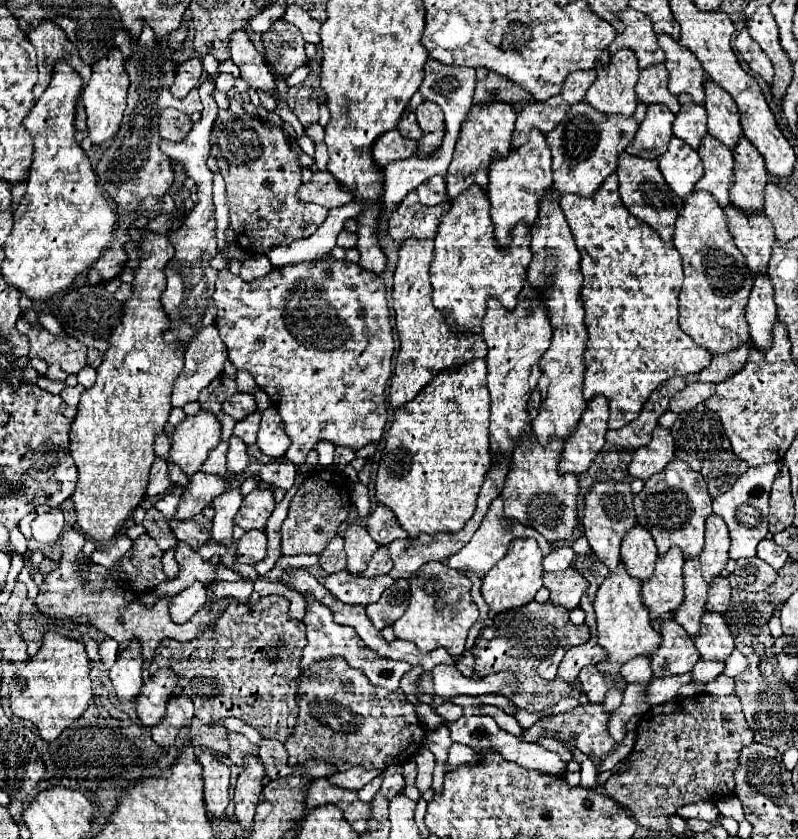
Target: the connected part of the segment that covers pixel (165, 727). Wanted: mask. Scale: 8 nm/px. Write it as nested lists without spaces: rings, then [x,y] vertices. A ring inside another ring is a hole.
[[[171,697],[171,703],[167,703],[167,713],[161,719],[159,727],[151,729],[153,741],[163,751],[167,751],[175,743],[179,731],[191,723],[191,719],[193,719],[193,703],[191,703],[191,699],[187,699],[187,697]]]

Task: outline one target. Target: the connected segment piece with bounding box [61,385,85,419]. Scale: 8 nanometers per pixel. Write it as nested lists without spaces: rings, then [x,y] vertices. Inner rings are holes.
[[[77,385],[77,387],[65,387],[63,393],[61,393],[61,399],[67,403],[67,409],[65,409],[65,415],[69,419],[75,419],[77,415],[77,405],[79,405],[79,395],[81,391],[85,391],[83,385]]]

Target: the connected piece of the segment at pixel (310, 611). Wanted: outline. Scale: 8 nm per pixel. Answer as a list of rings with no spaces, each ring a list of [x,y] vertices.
[[[307,593],[307,595],[305,595],[305,601],[307,601],[307,611],[305,611],[305,617],[301,619],[301,623],[305,625],[307,645],[305,645],[303,657],[301,657],[301,661],[299,661],[299,671],[301,671],[303,675],[307,675],[311,681],[317,679],[317,671],[313,671],[311,667],[313,667],[315,663],[321,663],[321,661],[329,659],[329,657],[339,655],[339,657],[343,657],[353,669],[359,669],[359,671],[371,681],[371,685],[375,685],[375,687],[385,687],[385,689],[391,689],[391,691],[399,689],[399,679],[401,679],[403,673],[407,673],[409,667],[411,667],[407,661],[393,661],[393,659],[379,657],[375,651],[371,651],[371,649],[359,639],[359,635],[355,633],[353,627],[345,627],[345,625],[335,623],[333,611],[331,611],[327,605],[323,605],[321,601],[317,601],[313,593]]]

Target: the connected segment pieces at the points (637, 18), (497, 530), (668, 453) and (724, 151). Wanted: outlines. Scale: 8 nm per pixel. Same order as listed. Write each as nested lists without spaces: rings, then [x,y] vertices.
[[[627,7],[625,11],[619,13],[619,19],[625,23],[625,33],[617,35],[617,39],[609,47],[609,53],[615,53],[621,47],[627,47],[627,49],[635,51],[641,69],[659,65],[665,61],[665,53],[657,43],[653,25],[647,19],[647,15]]]
[[[497,497],[497,499],[491,503],[491,511],[487,511],[483,523],[479,525],[479,529],[475,531],[475,535],[471,537],[471,541],[469,541],[459,553],[451,555],[451,557],[445,561],[445,565],[451,567],[451,569],[455,569],[455,571],[461,571],[461,573],[471,571],[471,573],[475,573],[479,579],[483,579],[483,577],[487,575],[487,571],[489,571],[499,559],[505,557],[505,553],[507,553],[511,541],[517,539],[517,537],[535,537],[535,539],[537,539],[539,533],[535,533],[533,529],[527,529],[527,527],[523,527],[523,525],[519,525],[519,523],[507,523],[507,517],[505,517],[505,513],[503,513],[503,499]]]
[[[655,427],[653,441],[647,447],[635,451],[633,461],[629,463],[629,473],[641,481],[647,481],[651,475],[661,473],[669,461],[673,461],[673,437],[665,427]]]
[[[711,135],[703,137],[697,151],[705,163],[705,175],[695,183],[695,191],[709,191],[725,207],[729,203],[729,189],[735,183],[733,153]]]

